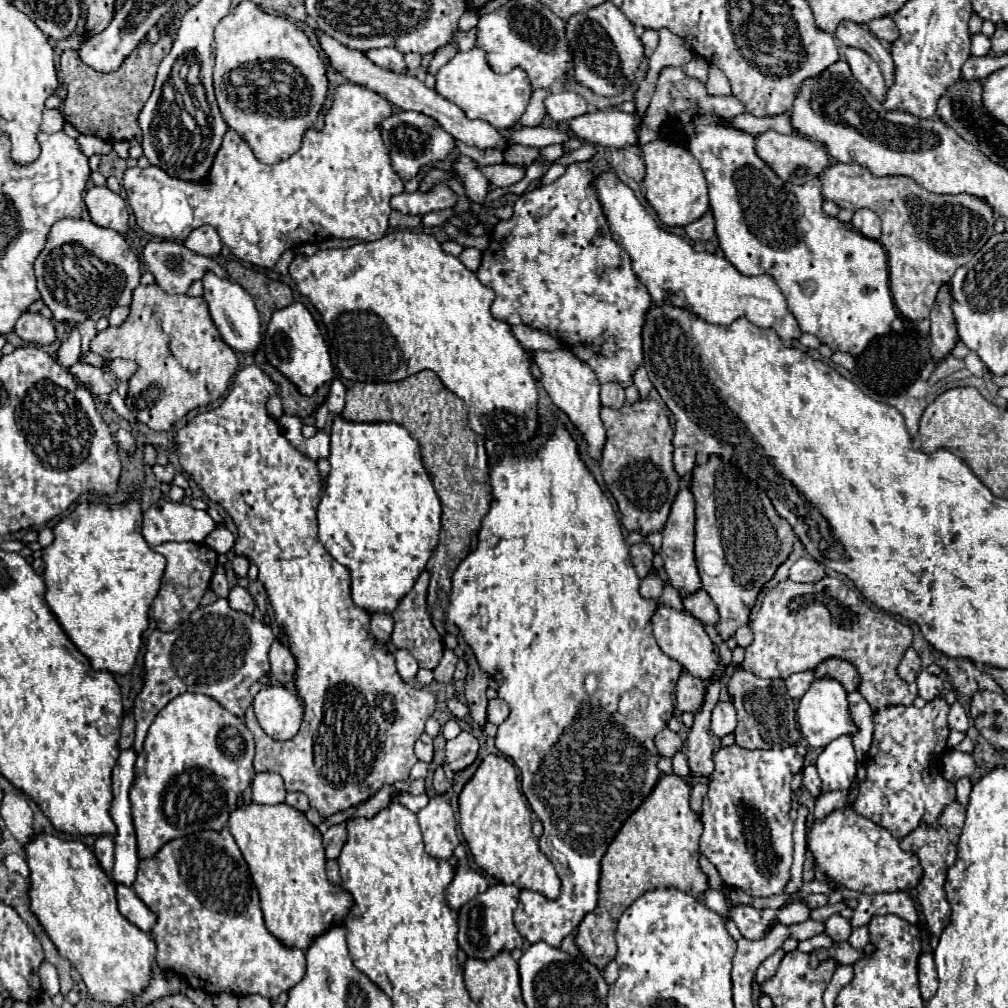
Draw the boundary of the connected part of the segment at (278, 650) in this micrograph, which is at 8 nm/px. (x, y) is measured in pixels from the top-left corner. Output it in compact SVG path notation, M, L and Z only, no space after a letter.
M274 641L270 647L270 665L272 665L272 677L282 685L288 683L296 671L294 655L280 641Z

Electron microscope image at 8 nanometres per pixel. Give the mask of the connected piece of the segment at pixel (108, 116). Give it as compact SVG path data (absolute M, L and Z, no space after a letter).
M168 33L160 37L158 43L144 43L136 47L120 69L112 73L100 73L86 65L78 51L64 51L60 55L60 73L62 81L66 85L66 99L62 105L64 119L72 123L80 133L96 135L104 141L130 141L132 137L140 139L140 127L138 127L138 115L144 107L144 101L152 93L152 85L156 79L156 69L168 49L172 47L172 39Z

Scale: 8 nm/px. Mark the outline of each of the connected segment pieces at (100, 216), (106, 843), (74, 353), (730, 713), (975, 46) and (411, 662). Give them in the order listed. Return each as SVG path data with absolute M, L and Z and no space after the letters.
M92 187L86 191L86 207L92 221L100 227L116 229L118 233L126 233L128 229L128 209L124 199L110 191L108 187Z
M98 837L94 843L94 855L100 863L100 867L110 873L114 865L114 841L112 837Z
M74 329L70 333L70 337L56 351L56 361L64 369L68 369L68 367L72 367L78 361L78 357L80 357L80 333L78 333L78 329Z
M718 701L712 709L712 733L724 737L736 729L736 709L730 701Z
M972 35L972 57L982 57L990 49L990 39L986 35Z
M400 649L400 651L396 651L396 669L404 681L410 681L418 673L418 663L406 649Z

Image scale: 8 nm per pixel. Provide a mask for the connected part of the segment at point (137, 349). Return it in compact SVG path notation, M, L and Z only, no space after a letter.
M156 283L138 285L128 319L118 327L100 331L90 351L104 359L134 359L138 371L128 381L126 405L134 417L154 431L170 429L190 409L220 399L238 369L236 353L222 341L204 297L168 295Z

